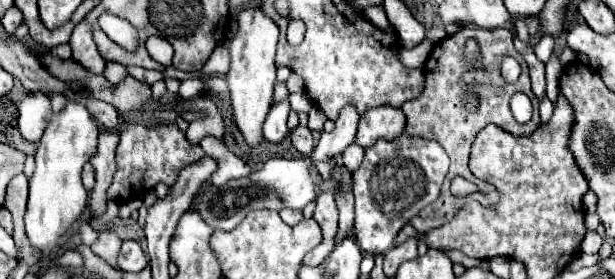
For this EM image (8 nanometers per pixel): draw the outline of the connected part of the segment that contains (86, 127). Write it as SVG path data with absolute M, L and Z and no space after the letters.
M67 101L67 107L61 113L53 115L39 141L35 153L37 169L29 179L25 233L31 241L31 247L41 251L45 259L49 259L59 239L87 209L87 191L81 183L81 169L97 151L97 135L97 123L89 111L77 101Z

